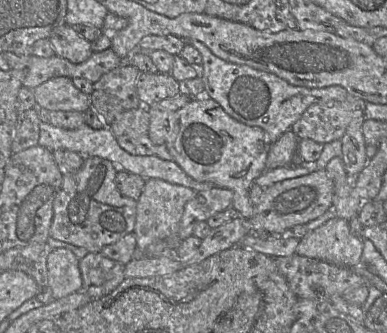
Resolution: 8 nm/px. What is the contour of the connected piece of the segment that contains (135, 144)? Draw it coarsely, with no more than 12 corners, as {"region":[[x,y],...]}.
{"region":[[141,105],[108,126],[132,155],[155,155],[150,115]]}

